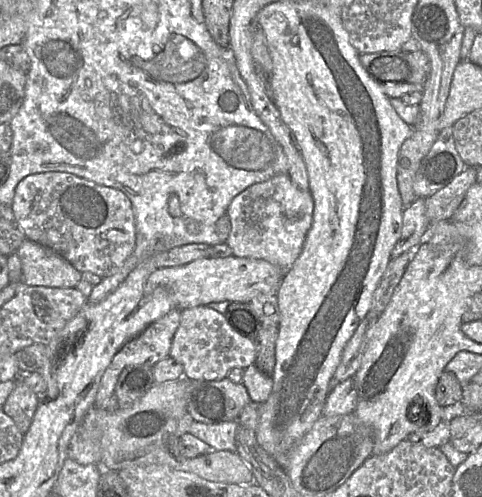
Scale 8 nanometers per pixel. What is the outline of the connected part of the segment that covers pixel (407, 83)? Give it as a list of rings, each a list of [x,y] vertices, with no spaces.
[[[402,50],[360,54],[360,62],[389,98],[400,98],[411,92],[423,92],[428,77],[417,68],[411,54]]]

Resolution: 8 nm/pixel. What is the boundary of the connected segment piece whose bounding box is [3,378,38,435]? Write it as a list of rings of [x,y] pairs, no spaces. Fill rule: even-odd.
[[[18,378],[13,391],[3,405],[3,411],[25,435],[34,419],[37,404],[38,396]]]

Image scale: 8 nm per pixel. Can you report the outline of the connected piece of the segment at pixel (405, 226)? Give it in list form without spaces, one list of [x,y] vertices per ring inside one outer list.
[[[417,198],[403,211],[402,231],[391,251],[391,259],[414,250],[425,238],[430,221],[426,215],[425,198]]]

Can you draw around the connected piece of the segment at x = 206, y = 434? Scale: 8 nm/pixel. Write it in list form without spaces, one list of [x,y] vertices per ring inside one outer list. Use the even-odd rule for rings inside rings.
[[[194,420],[188,429],[189,433],[207,443],[215,451],[237,452],[235,438],[239,426],[238,421],[205,424]]]

